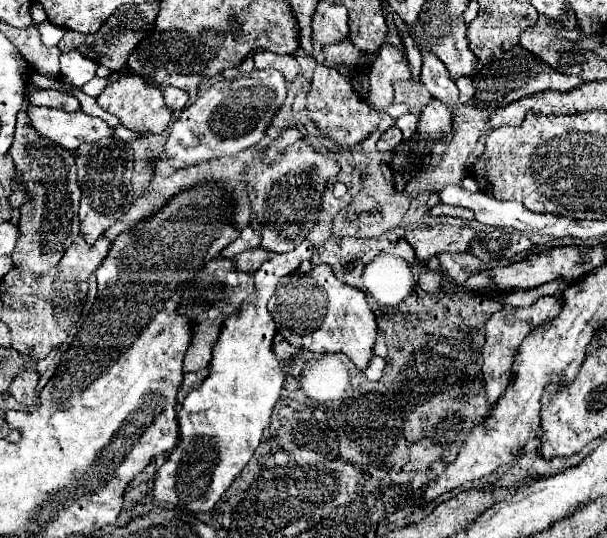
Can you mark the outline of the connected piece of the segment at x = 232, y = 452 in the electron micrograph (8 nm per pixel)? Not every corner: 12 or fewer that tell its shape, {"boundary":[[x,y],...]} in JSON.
{"boundary":[[313,256],[255,272],[177,412],[153,498],[209,512],[271,424],[285,376],[267,310]]}

